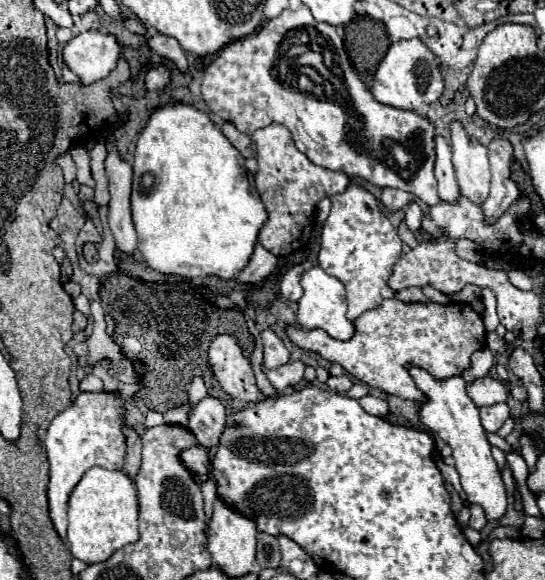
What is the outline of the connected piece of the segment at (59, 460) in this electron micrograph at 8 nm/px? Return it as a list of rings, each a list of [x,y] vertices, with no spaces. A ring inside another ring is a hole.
[[[98,391],[98,393],[80,393],[72,405],[62,411],[48,427],[44,445],[50,463],[50,483],[48,483],[48,503],[52,523],[62,539],[66,539],[68,527],[68,499],[82,475],[90,467],[110,467],[124,469],[126,455],[126,437],[122,433],[126,421],[126,401],[118,391]]]

